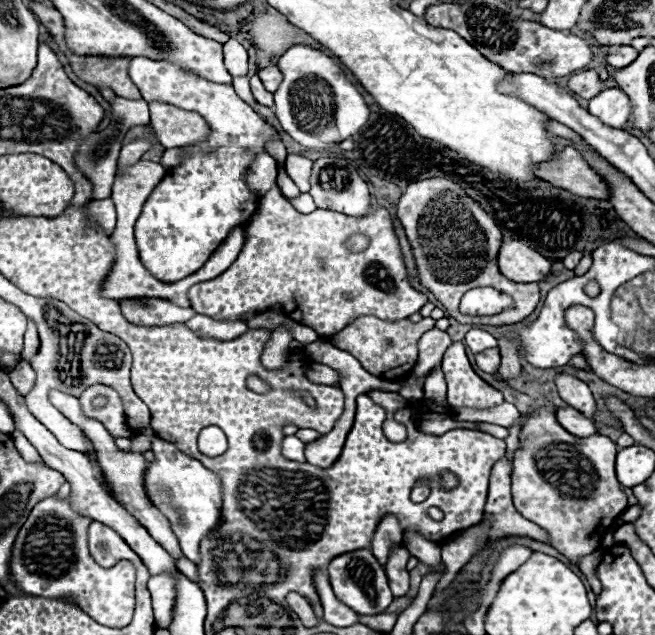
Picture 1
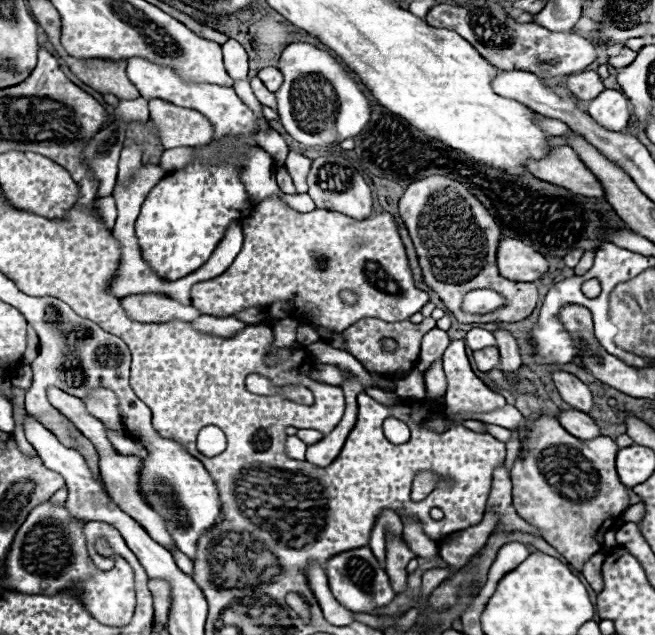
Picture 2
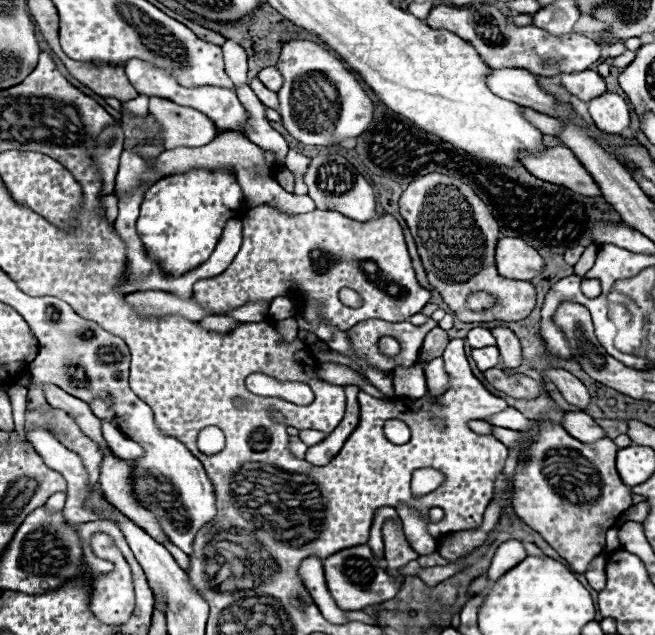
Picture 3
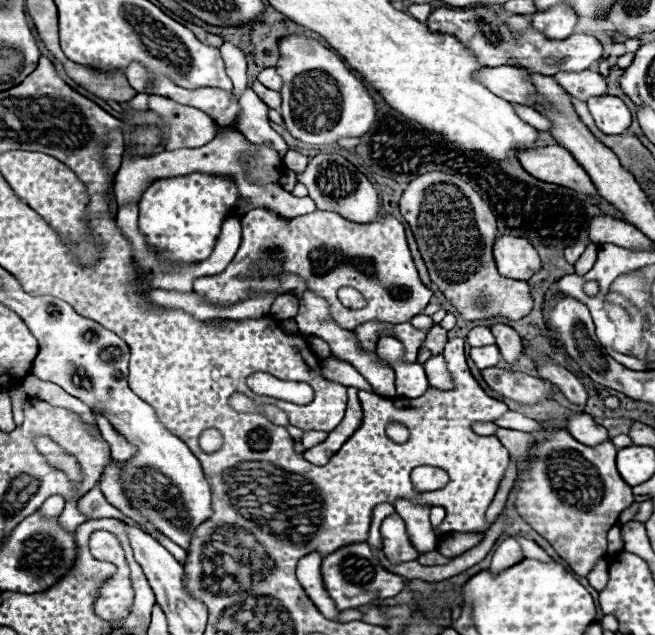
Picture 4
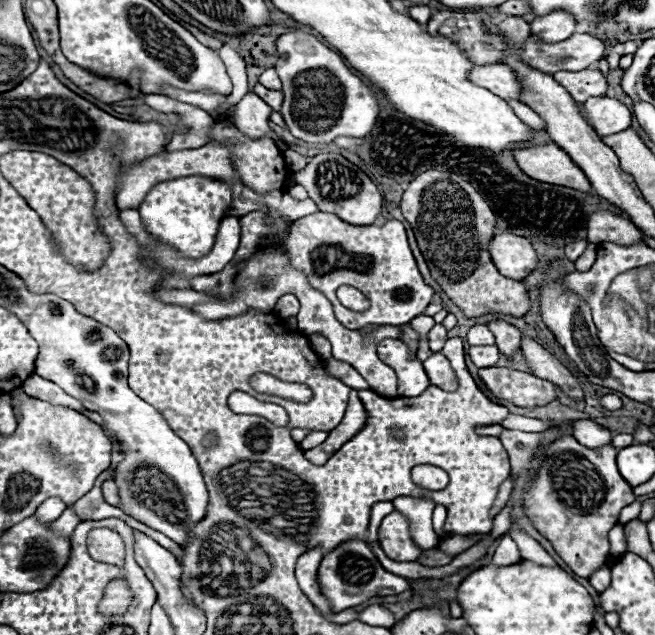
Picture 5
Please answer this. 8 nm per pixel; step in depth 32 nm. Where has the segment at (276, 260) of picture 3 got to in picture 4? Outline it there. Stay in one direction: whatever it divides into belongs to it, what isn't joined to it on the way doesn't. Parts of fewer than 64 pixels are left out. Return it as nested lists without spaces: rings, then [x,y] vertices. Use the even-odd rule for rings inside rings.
[[[264,208],[250,210],[242,216],[242,244],[232,264],[220,274],[197,278],[193,282],[193,291],[214,304],[234,304],[236,300],[242,300],[250,288],[260,292],[276,290],[278,284],[274,278],[244,278],[250,272],[248,266],[260,260],[268,246],[270,252],[280,252],[280,256],[284,256],[288,272],[298,272],[306,284],[316,284],[316,292],[326,298],[332,318],[346,330],[354,330],[366,322],[408,322],[424,312],[434,294],[422,284],[408,250],[404,226],[396,218],[386,216],[380,222],[354,224],[336,212],[316,210],[312,214],[298,216],[296,220],[282,220]],[[328,250],[330,260],[326,260]],[[340,286],[352,286],[362,292],[368,306],[364,310],[350,310],[343,306],[337,298]]]

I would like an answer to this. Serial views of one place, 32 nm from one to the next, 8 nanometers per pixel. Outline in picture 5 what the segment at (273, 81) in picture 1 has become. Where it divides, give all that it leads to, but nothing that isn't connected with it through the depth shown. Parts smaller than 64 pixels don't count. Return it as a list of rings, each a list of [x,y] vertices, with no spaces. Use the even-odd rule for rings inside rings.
[[[268,68],[260,74],[260,84],[266,86],[268,90],[280,90],[280,78],[278,74],[274,72],[274,68]]]

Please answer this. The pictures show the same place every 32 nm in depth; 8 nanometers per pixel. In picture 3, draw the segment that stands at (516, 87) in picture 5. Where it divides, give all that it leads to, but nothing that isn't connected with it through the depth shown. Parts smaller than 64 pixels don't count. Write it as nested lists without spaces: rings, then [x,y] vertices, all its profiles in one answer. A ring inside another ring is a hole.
[[[496,68],[486,76],[486,84],[496,96],[512,100],[520,106],[534,108],[548,116],[566,116],[568,110],[546,94],[528,70],[522,68]]]

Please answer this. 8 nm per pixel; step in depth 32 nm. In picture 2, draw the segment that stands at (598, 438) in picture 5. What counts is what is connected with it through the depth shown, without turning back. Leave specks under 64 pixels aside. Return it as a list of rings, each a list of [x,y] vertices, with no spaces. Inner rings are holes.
[[[562,410],[560,424],[580,440],[594,440],[596,436],[602,436],[596,422],[586,412],[580,410]]]

